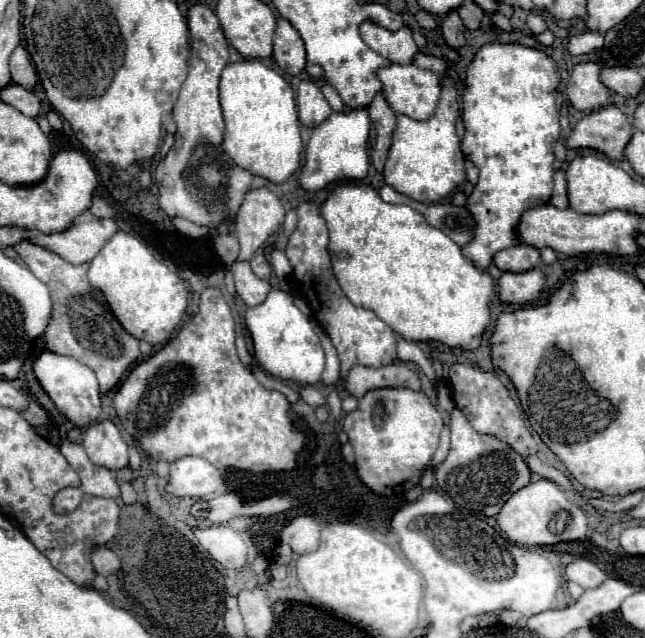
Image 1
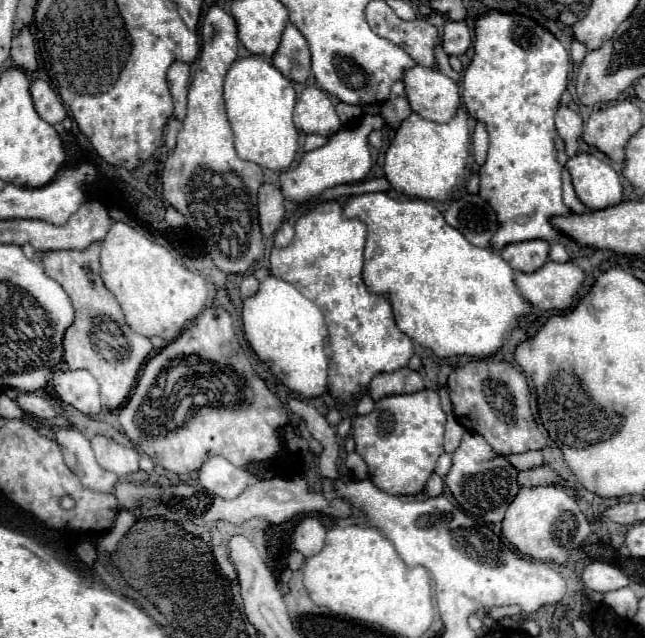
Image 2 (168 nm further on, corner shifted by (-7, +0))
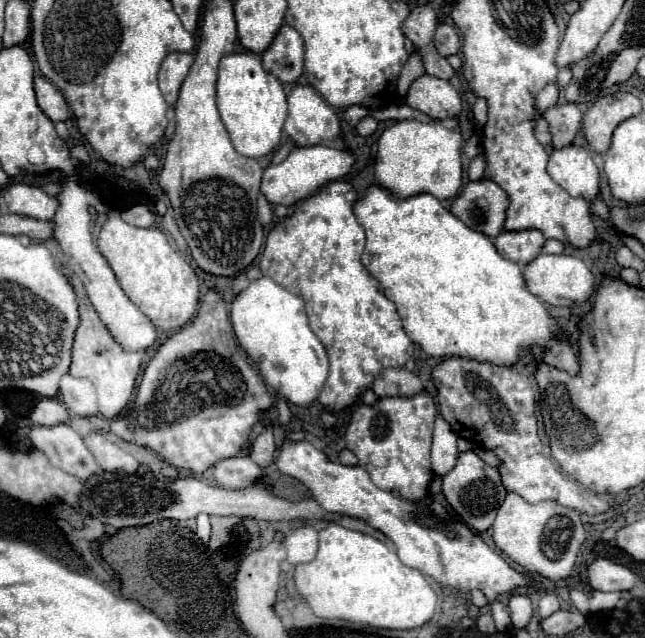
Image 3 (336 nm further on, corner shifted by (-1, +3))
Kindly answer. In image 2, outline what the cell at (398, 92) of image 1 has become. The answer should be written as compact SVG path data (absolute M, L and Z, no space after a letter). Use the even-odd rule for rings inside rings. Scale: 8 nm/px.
M413 66L403 76L405 94L413 112L431 122L449 122L459 108L457 82L435 68Z

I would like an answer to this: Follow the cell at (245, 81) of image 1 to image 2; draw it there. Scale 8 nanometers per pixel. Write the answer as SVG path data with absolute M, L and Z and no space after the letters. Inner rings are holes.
M247 56L231 64L225 76L225 106L235 132L235 150L241 160L275 172L283 172L293 164L299 146L299 132L293 124L295 100L297 94L291 82L265 58Z

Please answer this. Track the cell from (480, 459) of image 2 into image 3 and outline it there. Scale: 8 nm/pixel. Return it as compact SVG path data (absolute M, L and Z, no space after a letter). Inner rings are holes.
M467 451L467 453L461 453L457 459L457 465L447 475L443 475L443 495L469 529L483 533L493 525L495 513L497 513L499 505L503 503L507 491L501 483L499 471L495 467L487 465L473 451Z

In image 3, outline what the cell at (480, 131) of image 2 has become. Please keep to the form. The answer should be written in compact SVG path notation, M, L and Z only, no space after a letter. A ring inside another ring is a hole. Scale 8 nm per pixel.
M479 97L475 101L475 107L473 107L473 115L475 115L475 121L479 127L483 127L483 123L487 121L487 99Z

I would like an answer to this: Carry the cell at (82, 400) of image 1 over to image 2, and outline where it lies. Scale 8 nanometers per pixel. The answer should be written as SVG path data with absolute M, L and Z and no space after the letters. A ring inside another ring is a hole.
M53 370L53 386L65 404L87 416L101 412L99 384L89 370Z

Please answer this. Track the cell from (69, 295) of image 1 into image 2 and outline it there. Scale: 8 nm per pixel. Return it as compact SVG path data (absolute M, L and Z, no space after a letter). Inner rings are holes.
M99 244L83 252L43 252L43 268L49 278L63 286L75 308L75 320L63 336L63 358L67 366L89 370L101 384L105 406L111 410L119 408L137 382L141 364L151 354L153 346L149 338L133 332L125 324L117 300L105 290L99 278Z

